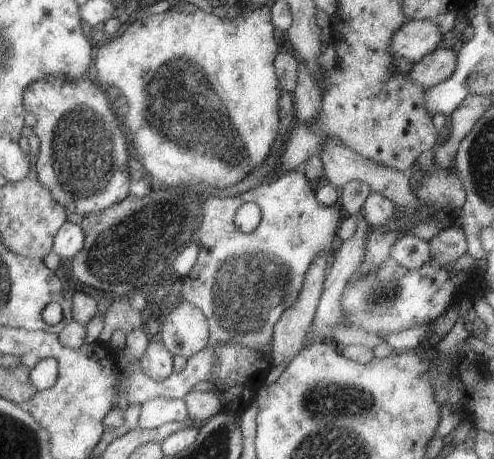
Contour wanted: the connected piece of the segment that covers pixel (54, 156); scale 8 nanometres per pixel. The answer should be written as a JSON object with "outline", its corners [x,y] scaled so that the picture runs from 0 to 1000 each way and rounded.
{"outline":[[[95,166],[67,179],[49,198],[49,240],[61,242],[73,257],[65,285],[81,312],[77,338],[67,346],[63,379],[85,407],[101,416],[105,431],[130,451],[136,466],[150,462],[170,473],[239,444],[261,425],[259,403],[265,394],[257,346],[265,327],[245,277],[245,259],[223,240],[217,207],[190,176],[190,168],[140,176]]]}

